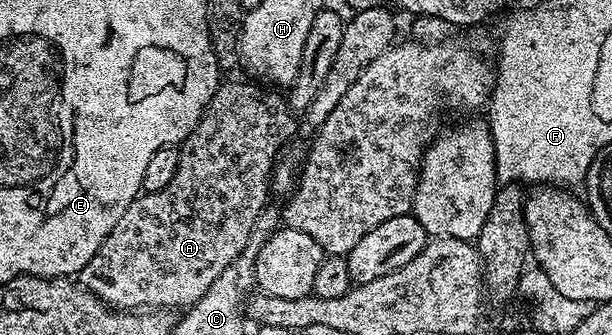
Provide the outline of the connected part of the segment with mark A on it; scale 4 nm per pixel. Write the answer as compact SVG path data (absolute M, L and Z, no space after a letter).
M238 80L232 81L231 84L219 83L216 94L208 102L200 122L180 145L176 175L172 177L172 182L168 182L168 186L164 186L164 190L139 195L138 199L132 202L132 206L128 206L128 210L124 210L120 222L116 222L116 226L112 226L108 238L104 238L104 242L100 242L100 250L96 250L96 254L92 254L90 261L83 266L80 273L82 287L110 305L111 308L119 310L178 310L183 306L195 304L208 290L208 286L212 286L212 282L216 282L216 278L220 278L220 273L231 264L232 258L236 258L236 254L240 254L240 250L244 250L244 246L248 246L252 226L256 226L256 218L268 204L266 195L270 192L270 171L274 168L274 159L277 158L278 151L289 142L290 135L294 132L296 116L289 103L283 97L282 100L278 97L281 95L277 91L266 86L259 86L254 82L246 83L250 84L241 84Z

